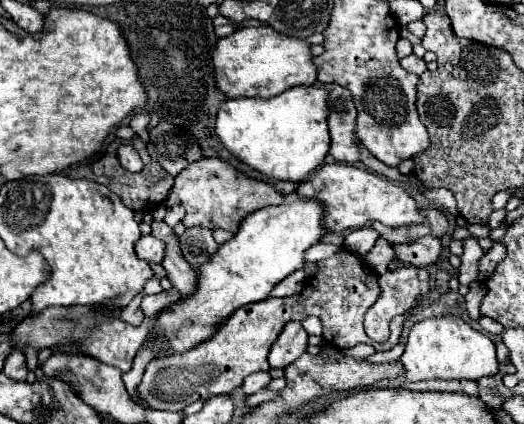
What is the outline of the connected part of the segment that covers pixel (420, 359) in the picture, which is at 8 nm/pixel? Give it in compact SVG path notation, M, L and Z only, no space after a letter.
M444 314L426 318L412 326L406 342L406 350L400 358L404 364L406 380L478 380L482 376L494 376L498 372L498 360L494 342L486 336L476 332L456 314Z

